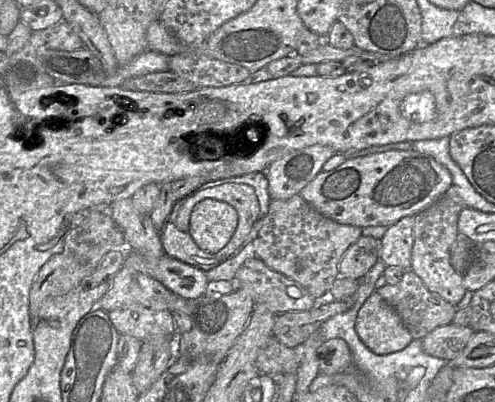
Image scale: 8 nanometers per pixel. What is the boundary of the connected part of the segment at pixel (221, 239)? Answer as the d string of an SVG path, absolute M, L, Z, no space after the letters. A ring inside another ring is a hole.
M205 199L193 208L188 233L200 249L217 253L229 242L237 224L238 214L230 204Z

